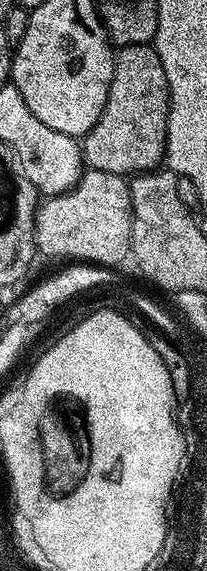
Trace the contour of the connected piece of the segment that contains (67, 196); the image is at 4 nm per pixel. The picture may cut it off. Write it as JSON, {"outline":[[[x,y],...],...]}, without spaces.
{"outline":[[[85,169],[80,175],[80,179],[75,182],[70,189],[61,194],[54,194],[45,197],[36,207],[36,228],[34,231],[34,246],[48,258],[68,258],[64,260],[75,260],[77,263],[91,263],[100,267],[115,267],[115,262],[120,262],[123,258],[127,259],[130,254],[132,244],[132,197],[128,191],[128,182],[125,175],[115,174],[114,172],[98,172],[97,170]]]}

